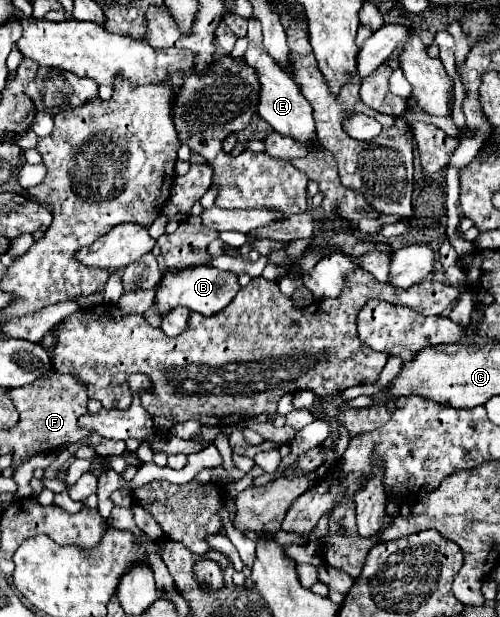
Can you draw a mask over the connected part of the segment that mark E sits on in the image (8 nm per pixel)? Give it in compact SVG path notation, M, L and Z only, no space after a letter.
M249 19L249 49L245 51L243 59L247 61L247 65L255 67L259 71L259 81L261 81L261 97L259 97L259 107L257 113L281 135L285 137L293 137L295 141L311 147L311 151L321 151L321 143L317 139L317 129L315 129L315 119L313 119L313 109L309 105L309 101L303 97L299 85L281 71L281 67L267 55L267 51L263 51L261 45L261 27L257 19Z

